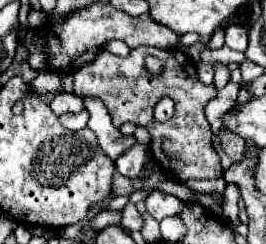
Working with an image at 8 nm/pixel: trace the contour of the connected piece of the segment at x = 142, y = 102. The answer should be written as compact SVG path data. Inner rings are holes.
M135 47L131 49L131 53L127 57L117 57L109 51L101 51L91 63L79 67L75 73L75 93L81 97L97 97L105 103L105 107L109 109L109 115L113 119L113 125L123 125L127 121L135 123L135 125L145 127L151 133L151 155L157 161L157 165L167 171L169 175L173 175L175 179L215 179L221 177L221 159L219 155L213 151L211 145L211 131L209 131L209 121L205 119L203 107L209 99L215 97L217 89L213 85L203 85L197 77L197 67L195 63L179 49L155 49L155 47ZM147 55L155 55L165 63L165 71L159 77L151 77L145 69L145 57ZM161 97L171 97L175 101L175 113L169 121L159 123L153 117L153 107Z

